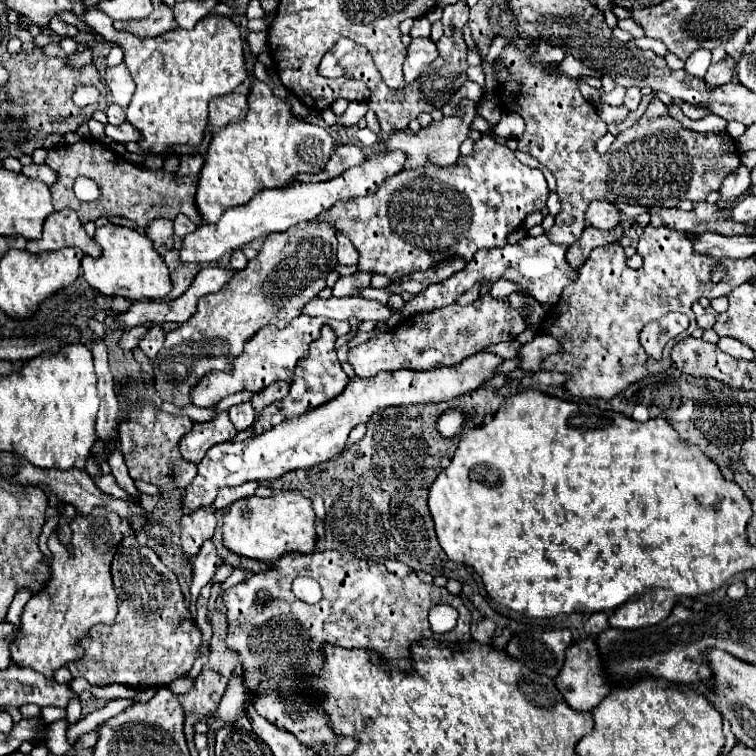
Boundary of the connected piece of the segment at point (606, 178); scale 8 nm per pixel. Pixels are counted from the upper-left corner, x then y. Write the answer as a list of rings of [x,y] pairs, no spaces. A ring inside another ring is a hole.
[[[536,42],[528,52],[518,52],[514,46],[510,46],[498,56],[498,60],[504,62],[512,74],[510,82],[504,84],[498,90],[498,94],[500,94],[504,110],[518,112],[526,122],[526,130],[522,138],[518,140],[518,148],[536,156],[540,164],[550,168],[550,172],[556,176],[556,184],[558,184],[556,194],[560,196],[562,210],[556,214],[556,224],[552,226],[552,230],[546,230],[546,236],[550,242],[562,244],[562,246],[574,244],[580,238],[582,230],[586,228],[586,210],[592,200],[608,200],[612,204],[624,202],[624,204],[638,204],[638,206],[648,206],[648,208],[652,206],[674,208],[674,204],[684,198],[690,202],[706,200],[708,192],[718,190],[722,186],[722,180],[728,174],[738,170],[740,154],[730,136],[700,134],[700,132],[684,128],[678,120],[674,120],[668,114],[668,108],[666,104],[662,104],[660,98],[652,98],[642,118],[632,128],[622,132],[622,136],[616,138],[614,146],[610,146],[606,154],[598,154],[595,145],[607,133],[607,125],[600,119],[597,109],[595,114],[592,113],[592,104],[580,94],[576,78],[544,76],[546,64],[528,62],[528,56],[534,52],[534,48],[536,48]],[[582,114],[592,114],[591,119],[582,119]]]

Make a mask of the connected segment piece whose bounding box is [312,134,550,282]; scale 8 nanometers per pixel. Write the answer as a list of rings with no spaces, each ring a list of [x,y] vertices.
[[[484,134],[476,140],[474,152],[470,156],[462,156],[456,164],[444,168],[428,162],[414,170],[402,170],[390,176],[376,194],[334,204],[312,222],[332,226],[356,246],[358,272],[384,274],[392,282],[398,282],[410,272],[424,272],[440,264],[444,258],[462,256],[472,260],[480,248],[500,248],[508,244],[508,234],[520,228],[528,214],[540,212],[546,206],[548,194],[550,190],[540,170],[524,166],[506,144],[500,144]]]

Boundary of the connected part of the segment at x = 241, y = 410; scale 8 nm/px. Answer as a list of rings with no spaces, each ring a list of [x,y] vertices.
[[[242,402],[242,404],[238,404],[238,406],[232,406],[232,408],[228,410],[228,414],[230,414],[230,420],[232,420],[232,424],[236,426],[236,430],[246,430],[246,428],[250,428],[250,426],[252,426],[252,420],[254,420],[254,416],[256,416],[256,412],[254,412],[254,408],[252,408],[250,402]]]

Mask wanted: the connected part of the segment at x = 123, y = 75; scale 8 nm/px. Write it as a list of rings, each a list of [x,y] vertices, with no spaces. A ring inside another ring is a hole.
[[[118,64],[114,68],[106,68],[104,82],[110,90],[112,102],[118,104],[120,108],[126,108],[130,104],[132,94],[134,94],[134,82],[132,82],[128,68],[124,64]]]

